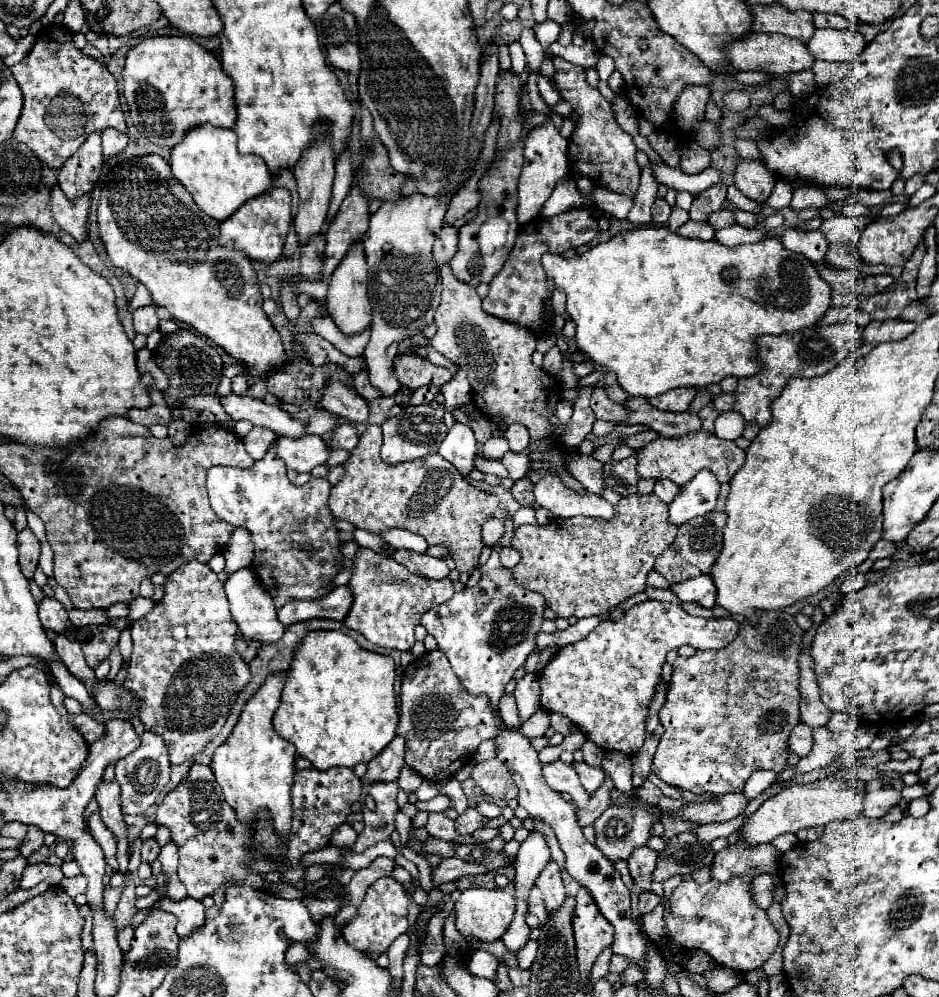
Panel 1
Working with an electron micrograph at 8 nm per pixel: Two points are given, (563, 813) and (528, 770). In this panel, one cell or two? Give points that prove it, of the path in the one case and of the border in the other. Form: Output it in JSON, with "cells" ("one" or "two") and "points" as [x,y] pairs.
{"cells":"one","points":[[545,791]]}

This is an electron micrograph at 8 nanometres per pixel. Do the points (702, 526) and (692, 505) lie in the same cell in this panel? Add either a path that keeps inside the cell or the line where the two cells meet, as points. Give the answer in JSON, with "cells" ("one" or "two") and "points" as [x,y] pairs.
{"cells":"two","points":[[678,528],[681,528],[681,525],[688,523],[690,520],[693,520],[694,518],[706,515],[707,513],[713,512],[715,510]]}

